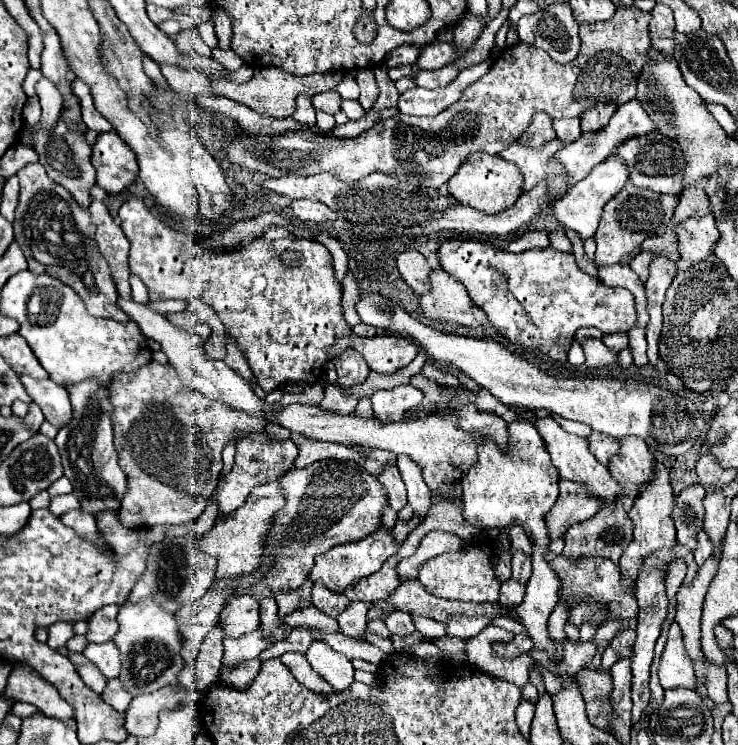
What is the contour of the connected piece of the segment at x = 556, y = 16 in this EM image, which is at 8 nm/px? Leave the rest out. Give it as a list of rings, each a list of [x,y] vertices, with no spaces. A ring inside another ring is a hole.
[[[553,4],[517,22],[521,42],[545,50],[555,62],[569,62],[579,52],[579,24],[569,4]]]

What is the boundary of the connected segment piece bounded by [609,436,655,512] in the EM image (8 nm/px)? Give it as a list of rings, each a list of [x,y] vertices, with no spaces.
[[[637,436],[621,438],[621,448],[609,462],[609,472],[625,490],[621,502],[627,512],[633,506],[633,496],[641,492],[641,484],[653,476],[653,464],[655,458],[649,454],[645,440],[639,440]]]

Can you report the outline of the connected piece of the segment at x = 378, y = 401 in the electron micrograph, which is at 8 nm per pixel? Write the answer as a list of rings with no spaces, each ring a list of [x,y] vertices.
[[[411,384],[407,386],[397,386],[391,391],[382,390],[380,396],[378,391],[371,396],[372,409],[374,417],[381,420],[381,424],[391,424],[403,420],[403,414],[419,406],[423,400],[423,392],[413,388]]]

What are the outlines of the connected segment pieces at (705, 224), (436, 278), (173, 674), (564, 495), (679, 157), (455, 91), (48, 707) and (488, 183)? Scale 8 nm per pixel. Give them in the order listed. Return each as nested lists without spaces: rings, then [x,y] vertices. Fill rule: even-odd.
[[[711,214],[687,218],[685,222],[677,224],[675,234],[679,238],[681,258],[687,262],[703,262],[713,258],[713,246],[717,242],[717,228],[715,218]]]
[[[433,268],[429,282],[431,290],[421,298],[421,308],[427,318],[477,328],[477,320],[471,312],[473,302],[469,300],[467,290],[459,280],[449,276],[443,268]]]
[[[141,600],[137,604],[123,604],[117,616],[119,632],[113,642],[121,654],[121,682],[131,696],[141,696],[145,692],[155,692],[167,684],[179,684],[177,674],[185,666],[181,656],[183,640],[179,632],[179,622],[175,614],[167,614],[153,600]]]
[[[561,480],[559,484],[559,498],[557,504],[553,506],[553,512],[549,512],[549,516],[545,516],[547,528],[549,528],[549,550],[553,554],[561,554],[563,546],[565,546],[565,532],[569,526],[583,522],[585,518],[595,516],[601,510],[599,500],[587,500],[587,494],[581,486],[575,486],[573,482]]]
[[[651,132],[649,136],[625,140],[625,144],[621,144],[621,148],[617,148],[617,154],[629,166],[631,182],[635,186],[639,186],[643,190],[653,190],[657,194],[673,194],[673,196],[683,190],[685,158],[675,140],[671,140],[659,132]]]
[[[485,60],[481,64],[465,68],[445,88],[435,88],[435,90],[413,88],[413,90],[407,90],[399,98],[399,112],[409,114],[409,116],[437,116],[439,112],[443,112],[445,108],[455,104],[455,100],[463,96],[465,88],[469,84],[477,82],[477,78],[481,78],[489,70],[489,66],[491,66],[491,62]]]
[[[13,664],[11,676],[7,680],[7,694],[17,702],[35,704],[45,716],[61,720],[73,718],[73,708],[59,696],[53,684],[47,684],[47,680],[39,678],[41,676],[37,676],[33,668],[27,668],[25,664]]]
[[[473,154],[463,162],[459,172],[447,182],[449,194],[463,206],[475,208],[479,212],[487,214],[497,214],[505,208],[509,208],[523,192],[523,174],[515,164],[509,164],[501,156],[491,156],[491,154]]]

